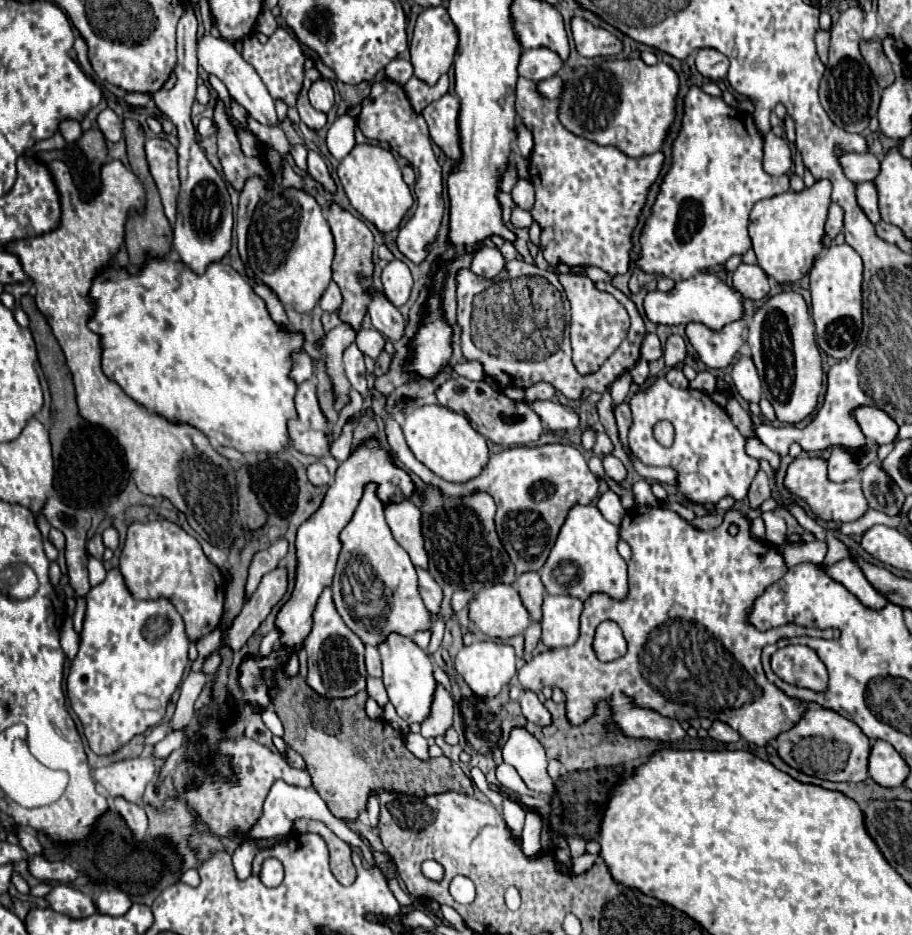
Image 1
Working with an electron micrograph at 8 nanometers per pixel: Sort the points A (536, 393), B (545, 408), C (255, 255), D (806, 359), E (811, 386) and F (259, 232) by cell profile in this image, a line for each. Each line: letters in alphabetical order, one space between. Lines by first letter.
A
B
C F
D E

